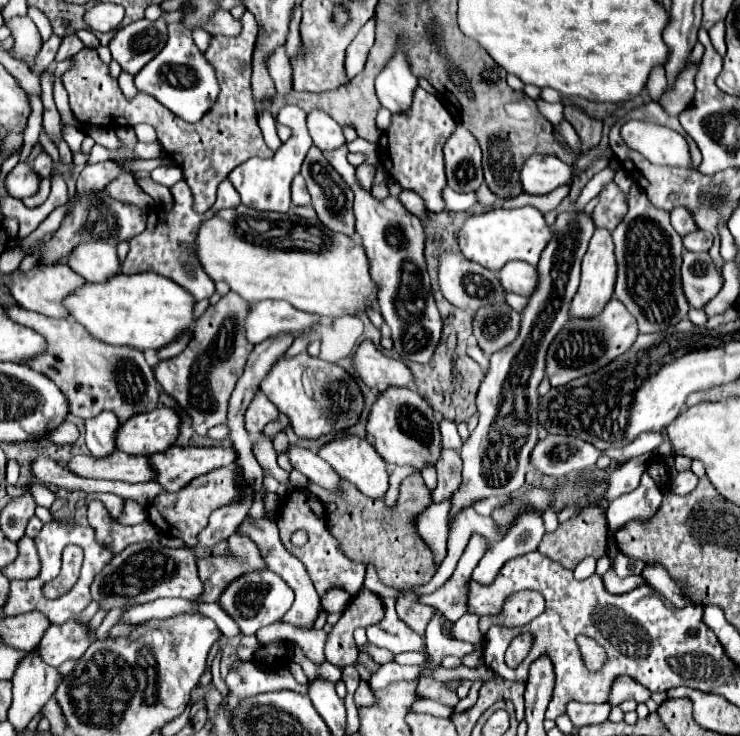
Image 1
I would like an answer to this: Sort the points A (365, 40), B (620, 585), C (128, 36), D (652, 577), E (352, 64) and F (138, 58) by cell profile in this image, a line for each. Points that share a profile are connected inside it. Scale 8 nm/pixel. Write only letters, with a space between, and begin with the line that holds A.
A E
B
C F
D

